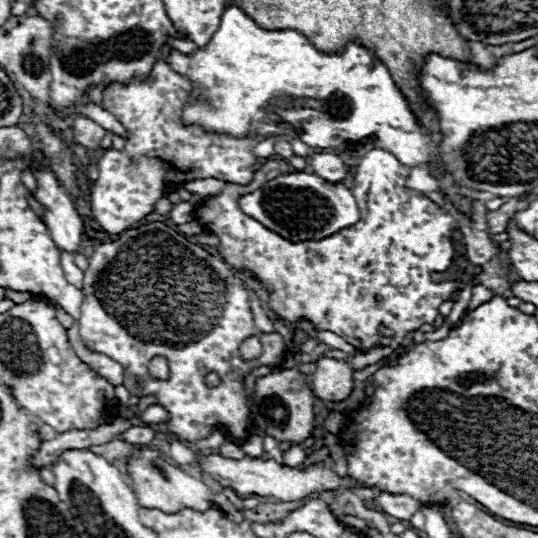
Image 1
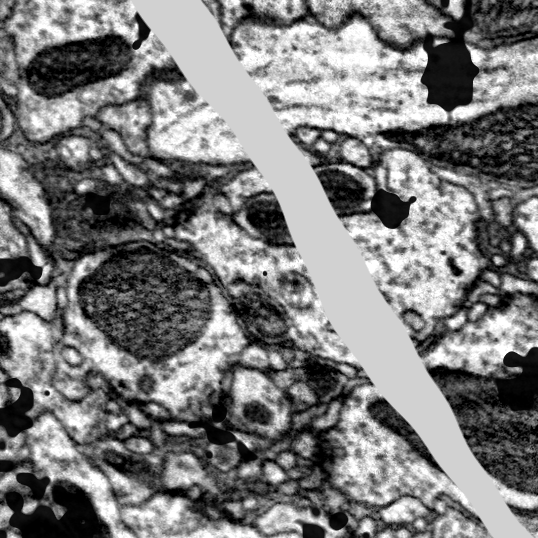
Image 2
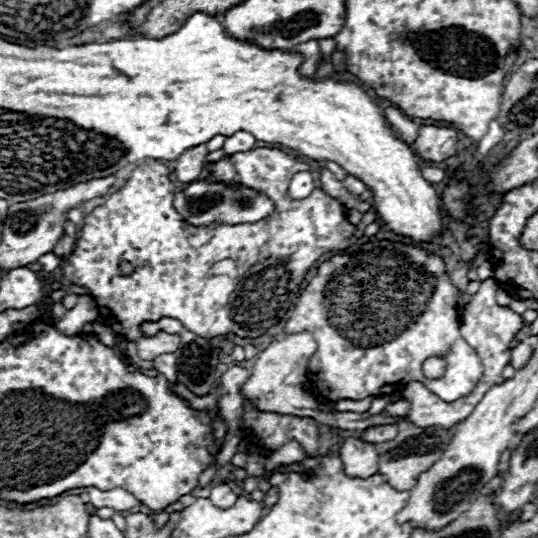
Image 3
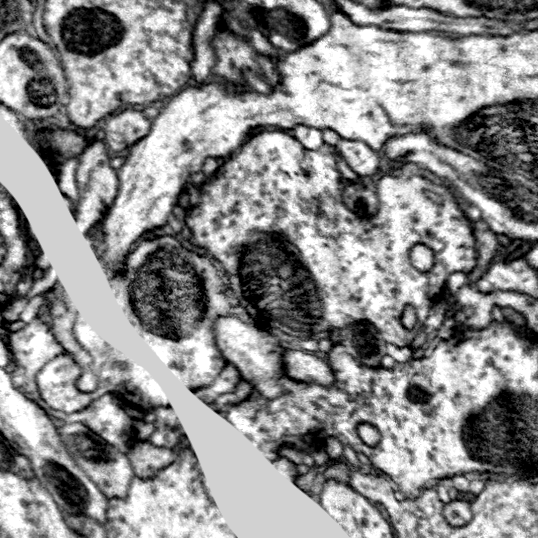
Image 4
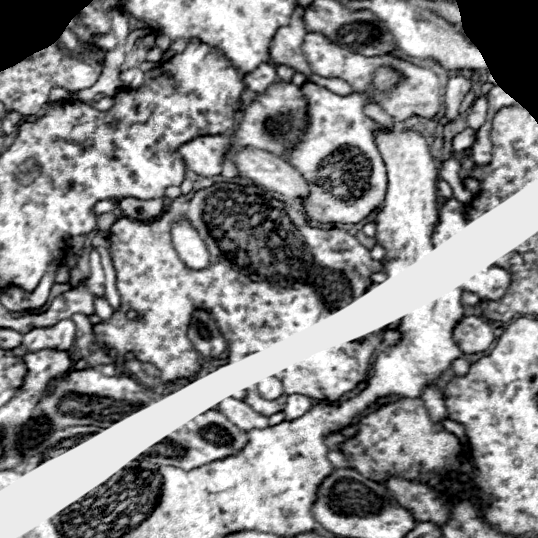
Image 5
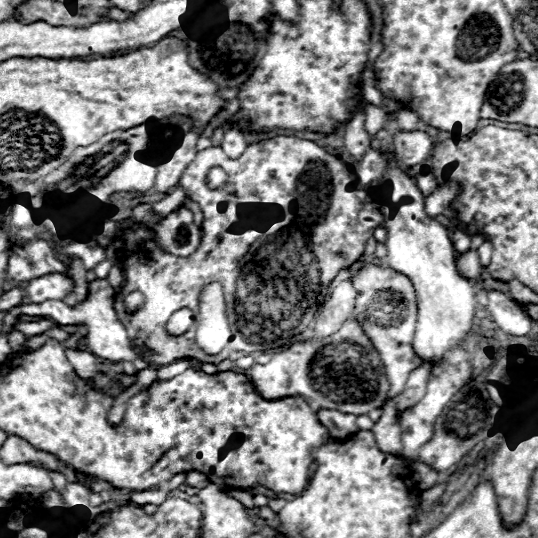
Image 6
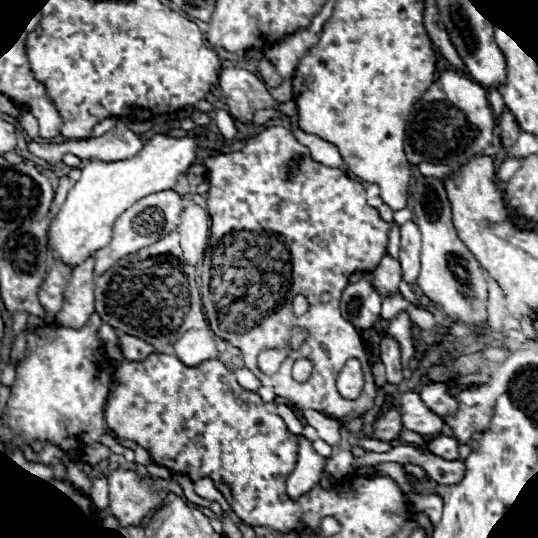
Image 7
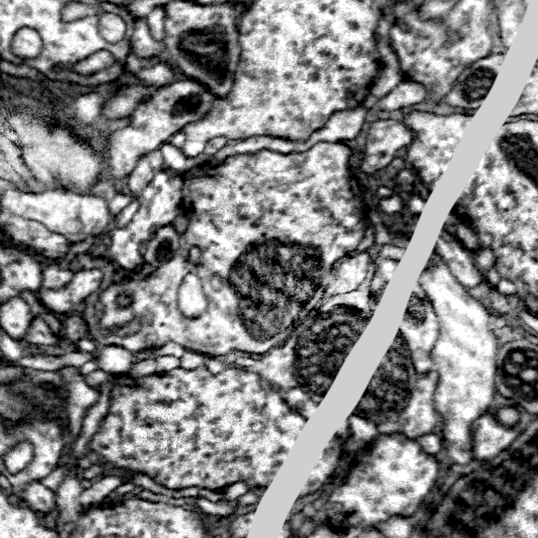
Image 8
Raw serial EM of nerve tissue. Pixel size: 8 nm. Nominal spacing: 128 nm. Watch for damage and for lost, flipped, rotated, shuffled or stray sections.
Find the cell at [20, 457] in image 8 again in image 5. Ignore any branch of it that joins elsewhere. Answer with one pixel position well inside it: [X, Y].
[11, 222]

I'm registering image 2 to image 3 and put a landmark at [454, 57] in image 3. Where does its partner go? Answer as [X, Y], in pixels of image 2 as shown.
[63, 70]

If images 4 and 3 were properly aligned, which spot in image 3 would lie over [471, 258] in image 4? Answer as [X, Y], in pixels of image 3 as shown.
[81, 271]

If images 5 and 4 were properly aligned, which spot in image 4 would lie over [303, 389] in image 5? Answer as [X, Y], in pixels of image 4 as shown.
[298, 152]

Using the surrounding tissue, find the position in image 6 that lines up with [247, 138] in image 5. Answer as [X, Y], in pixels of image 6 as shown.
[307, 378]

